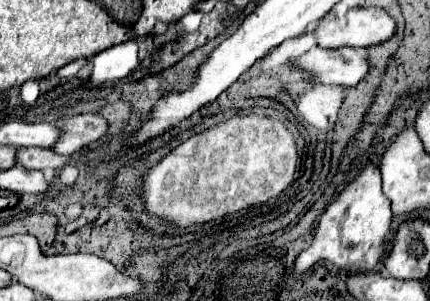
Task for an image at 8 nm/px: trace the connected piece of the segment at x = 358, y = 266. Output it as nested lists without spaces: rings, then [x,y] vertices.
[[[365,164],[363,170],[339,192],[339,196],[321,214],[311,246],[303,250],[295,260],[293,276],[303,274],[319,260],[329,260],[349,274],[373,272],[389,246],[391,216],[391,202],[381,190],[381,172],[373,164]]]

